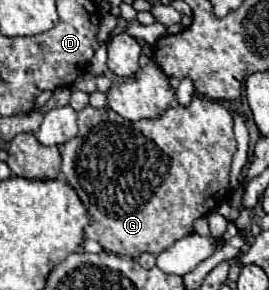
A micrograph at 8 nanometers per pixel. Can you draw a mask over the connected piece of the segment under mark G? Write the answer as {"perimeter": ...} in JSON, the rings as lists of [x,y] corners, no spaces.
{"perimeter":[[[197,93],[193,95],[193,99],[191,99],[191,103],[187,107],[175,103],[175,105],[169,105],[161,115],[157,115],[153,119],[141,119],[141,121],[123,119],[111,107],[95,109],[95,107],[87,105],[83,111],[79,111],[79,133],[73,139],[65,141],[59,147],[59,151],[61,151],[61,157],[63,157],[63,167],[61,167],[63,177],[69,181],[69,185],[73,185],[73,189],[77,189],[81,201],[85,201],[85,205],[89,209],[89,215],[93,219],[93,223],[85,229],[87,239],[95,239],[109,253],[127,255],[131,259],[139,259],[143,253],[151,253],[151,255],[157,257],[159,253],[167,251],[179,239],[183,239],[183,237],[187,237],[187,235],[193,233],[193,223],[199,217],[211,215],[221,203],[229,201],[229,197],[233,193],[231,183],[229,183],[229,175],[231,175],[231,161],[233,161],[235,151],[237,151],[237,141],[235,141],[235,135],[233,135],[233,117],[231,117],[231,111],[221,101],[213,101],[213,99],[201,97]]]}

